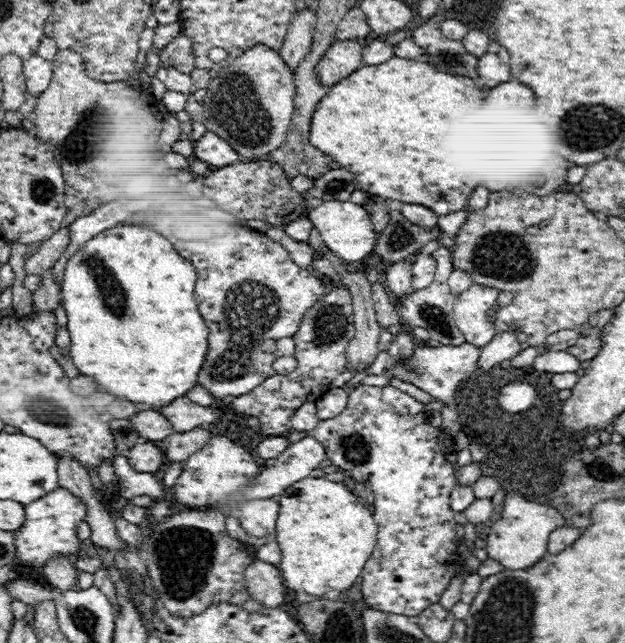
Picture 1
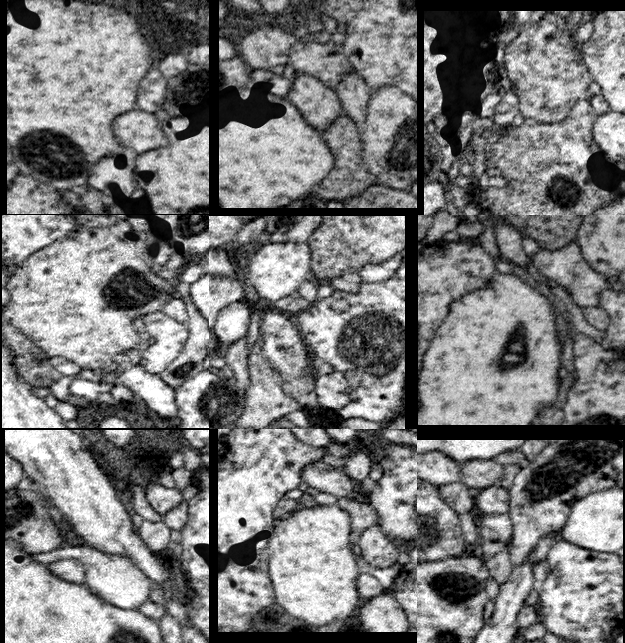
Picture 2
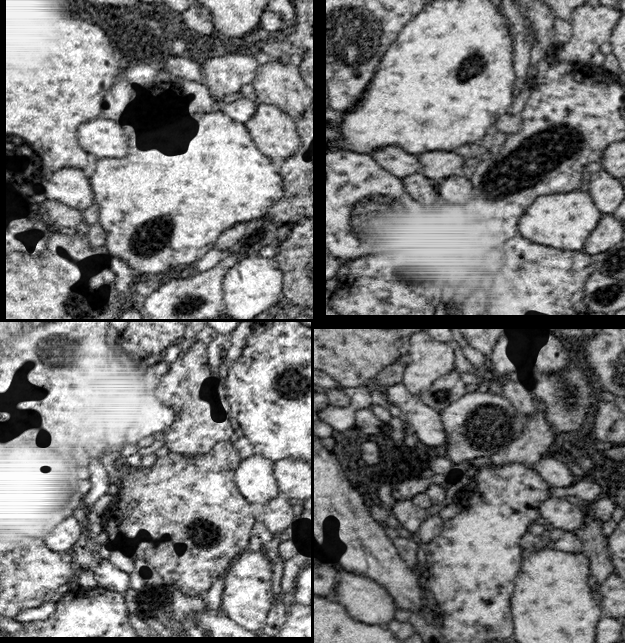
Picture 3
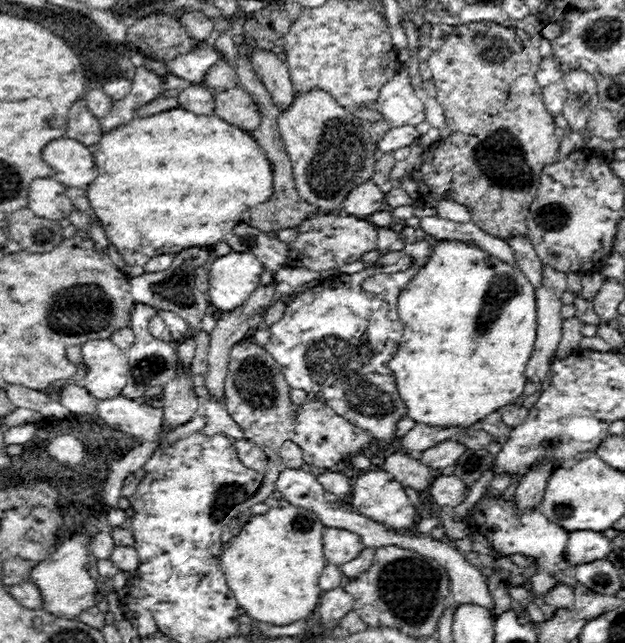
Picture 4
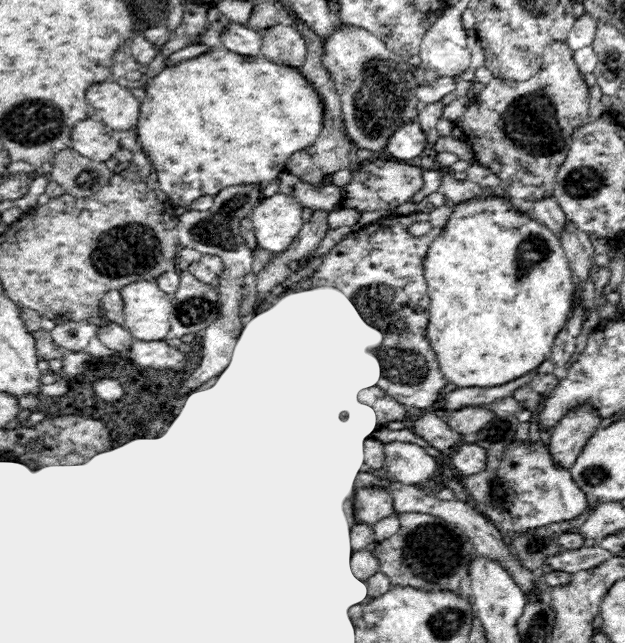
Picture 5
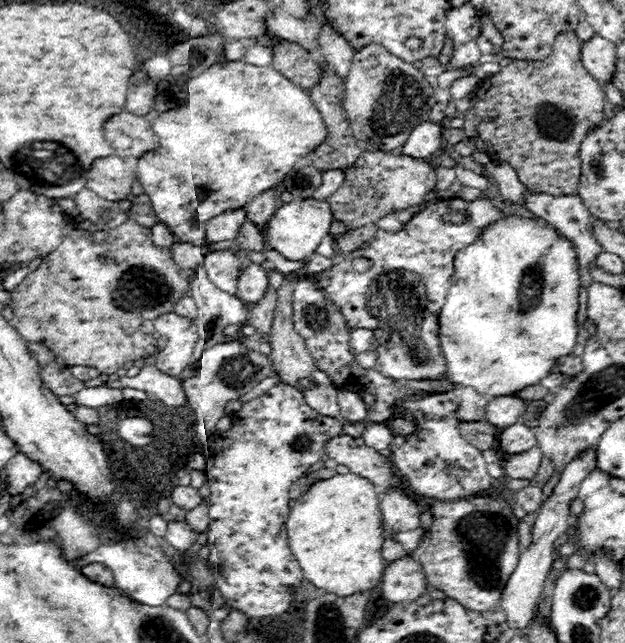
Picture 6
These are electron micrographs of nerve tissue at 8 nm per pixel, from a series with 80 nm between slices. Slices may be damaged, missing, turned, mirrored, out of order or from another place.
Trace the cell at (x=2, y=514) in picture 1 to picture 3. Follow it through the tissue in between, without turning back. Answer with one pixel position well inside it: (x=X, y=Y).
(x=611, y=232)

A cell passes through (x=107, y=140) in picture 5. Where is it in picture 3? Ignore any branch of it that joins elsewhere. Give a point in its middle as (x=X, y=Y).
(x=71, y=186)

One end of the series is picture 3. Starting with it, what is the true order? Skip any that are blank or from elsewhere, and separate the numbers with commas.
3, 2, 6, 1, 4, 5

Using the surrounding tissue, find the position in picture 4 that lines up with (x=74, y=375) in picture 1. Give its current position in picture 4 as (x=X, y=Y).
(x=522, y=406)

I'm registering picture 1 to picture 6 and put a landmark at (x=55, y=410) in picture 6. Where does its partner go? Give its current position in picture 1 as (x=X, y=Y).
(x=598, y=375)

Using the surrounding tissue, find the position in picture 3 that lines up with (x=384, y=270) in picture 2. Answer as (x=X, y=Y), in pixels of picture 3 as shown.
(x=36, y=608)

